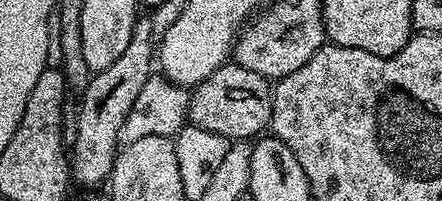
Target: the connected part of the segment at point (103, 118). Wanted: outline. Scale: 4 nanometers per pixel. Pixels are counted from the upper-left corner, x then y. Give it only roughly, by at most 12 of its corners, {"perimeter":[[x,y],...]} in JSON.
{"perimeter":[[139,16],[112,67],[81,90],[68,153],[77,184],[118,158],[124,119],[155,69],[156,34]]}

